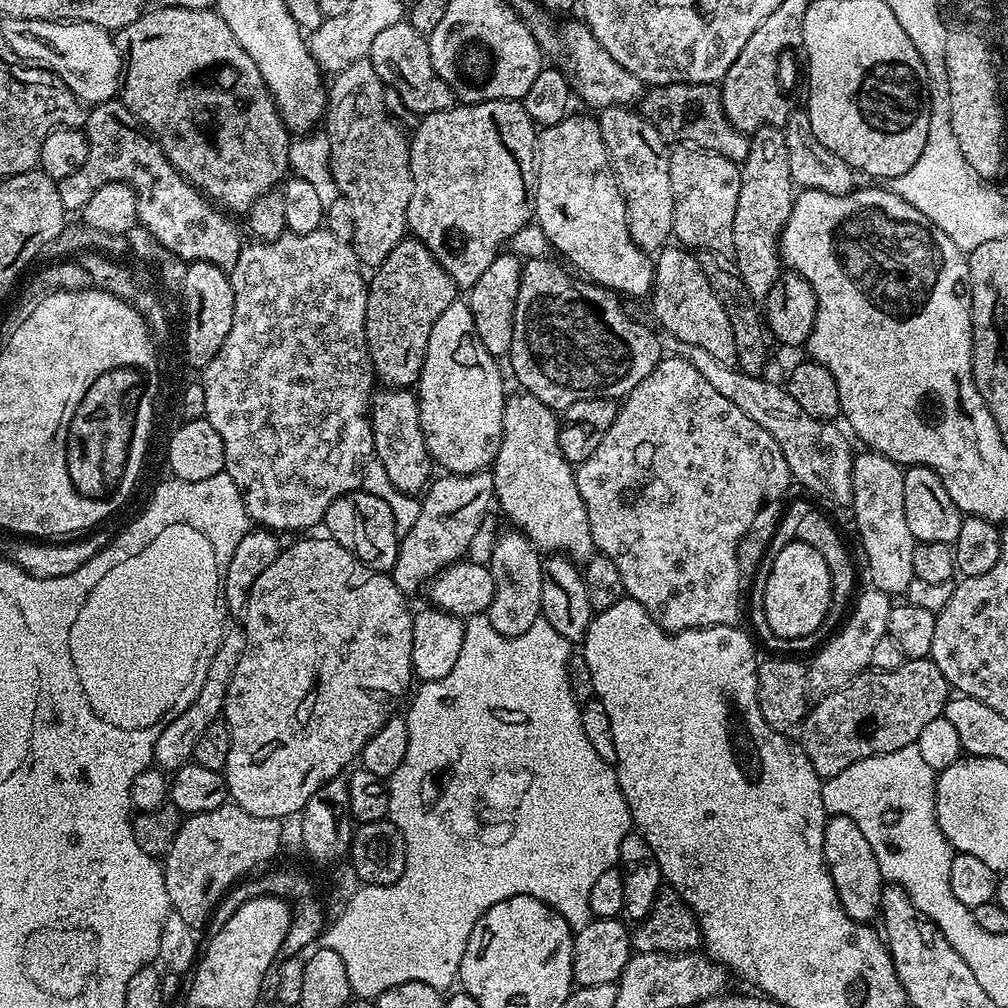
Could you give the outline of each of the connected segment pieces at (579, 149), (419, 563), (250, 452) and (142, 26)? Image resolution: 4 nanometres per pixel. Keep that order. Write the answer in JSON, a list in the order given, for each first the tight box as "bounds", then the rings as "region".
[{"bounds":[534,114,654,297],"region":[[[569,114],[562,118],[562,122],[547,125],[539,133],[534,159],[534,220],[546,234],[549,245],[555,251],[557,248],[569,260],[569,265],[581,268],[585,272],[581,273],[591,281],[625,297],[647,297],[652,291],[654,264],[649,253],[644,252],[630,238],[624,196],[620,192],[616,174],[612,171],[612,161],[608,158],[599,119],[595,115]]]},{"bounds":[390,471,494,594],"region":[[[487,471],[475,472],[472,476],[444,474],[441,477],[429,483],[422,496],[424,501],[419,501],[416,516],[407,525],[408,533],[400,536],[398,558],[390,575],[398,590],[406,594],[423,589],[439,572],[465,559],[464,551],[479,534],[488,503],[494,500],[492,478]]]},{"bounds":[202,230,374,534],"region":[[[317,230],[308,234],[301,232],[285,231],[283,235],[275,240],[265,240],[263,242],[253,242],[254,244],[245,243],[238,254],[238,262],[230,269],[230,279],[232,281],[232,289],[234,290],[234,322],[230,326],[230,334],[226,334],[226,342],[222,342],[222,350],[218,350],[218,354],[214,354],[211,362],[202,370],[202,383],[204,385],[204,393],[206,394],[206,410],[204,416],[210,422],[210,426],[214,426],[214,430],[218,430],[218,438],[222,438],[222,450],[224,451],[224,471],[234,482],[234,486],[238,486],[238,490],[242,494],[242,502],[244,509],[248,515],[249,521],[253,525],[263,526],[277,534],[288,532],[291,528],[312,528],[315,524],[319,525],[324,519],[326,510],[330,506],[330,502],[334,502],[339,496],[344,496],[347,492],[355,492],[361,487],[364,479],[364,467],[367,466],[369,460],[373,459],[374,449],[372,447],[372,422],[370,419],[370,393],[374,388],[374,373],[370,367],[368,359],[368,343],[366,342],[366,330],[364,323],[366,322],[366,298],[368,297],[368,284],[366,276],[362,271],[361,265],[356,259],[356,251],[352,249],[351,244],[342,242],[338,238],[334,238],[334,234],[330,234],[327,230]]]},{"bounds":[114,6,289,213],"region":[[[159,6],[153,8],[153,12],[151,10],[145,11],[137,20],[130,22],[130,26],[119,29],[114,36],[116,47],[120,49],[123,59],[126,61],[122,68],[122,99],[124,105],[130,109],[141,125],[155,137],[177,173],[183,174],[193,181],[212,180],[208,184],[209,193],[207,192],[207,195],[209,197],[221,196],[225,204],[223,207],[229,213],[247,213],[251,205],[260,196],[273,191],[289,175],[289,129],[284,126],[284,119],[280,117],[280,111],[276,109],[276,104],[272,101],[272,96],[268,92],[262,74],[258,74],[258,66],[254,66],[254,58],[250,58],[250,54],[246,54],[246,50],[242,50],[238,38],[234,38],[234,30],[230,30],[230,26],[226,26],[226,22],[219,12],[212,8],[162,8]]]}]

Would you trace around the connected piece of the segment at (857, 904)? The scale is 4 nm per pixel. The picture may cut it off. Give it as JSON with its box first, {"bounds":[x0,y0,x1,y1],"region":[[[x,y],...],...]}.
{"bounds":[824,816,882,922],"region":[[[832,816],[825,823],[824,862],[846,914],[861,922],[875,921],[880,910],[882,891],[880,863],[874,850],[870,850],[870,842],[866,842],[866,834],[858,830],[858,826],[849,816]]]}

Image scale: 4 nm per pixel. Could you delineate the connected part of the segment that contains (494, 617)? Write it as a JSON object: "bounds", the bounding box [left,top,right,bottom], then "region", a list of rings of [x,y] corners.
{"bounds":[486,531,542,637],"region":[[[511,531],[499,538],[488,558],[488,565],[495,582],[495,594],[486,615],[490,618],[494,630],[504,637],[517,637],[518,634],[530,630],[530,626],[541,617],[542,610],[541,555],[522,532]]]}

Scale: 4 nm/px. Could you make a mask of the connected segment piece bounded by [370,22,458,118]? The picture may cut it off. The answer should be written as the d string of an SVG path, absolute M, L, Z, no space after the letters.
M401 22L386 26L386 30L374 38L370 59L385 89L392 91L393 88L400 95L401 102L410 111L417 112L417 117L423 118L429 112L441 112L457 103L458 97L453 85L445 82L434 68L428 36L414 30L412 24Z

